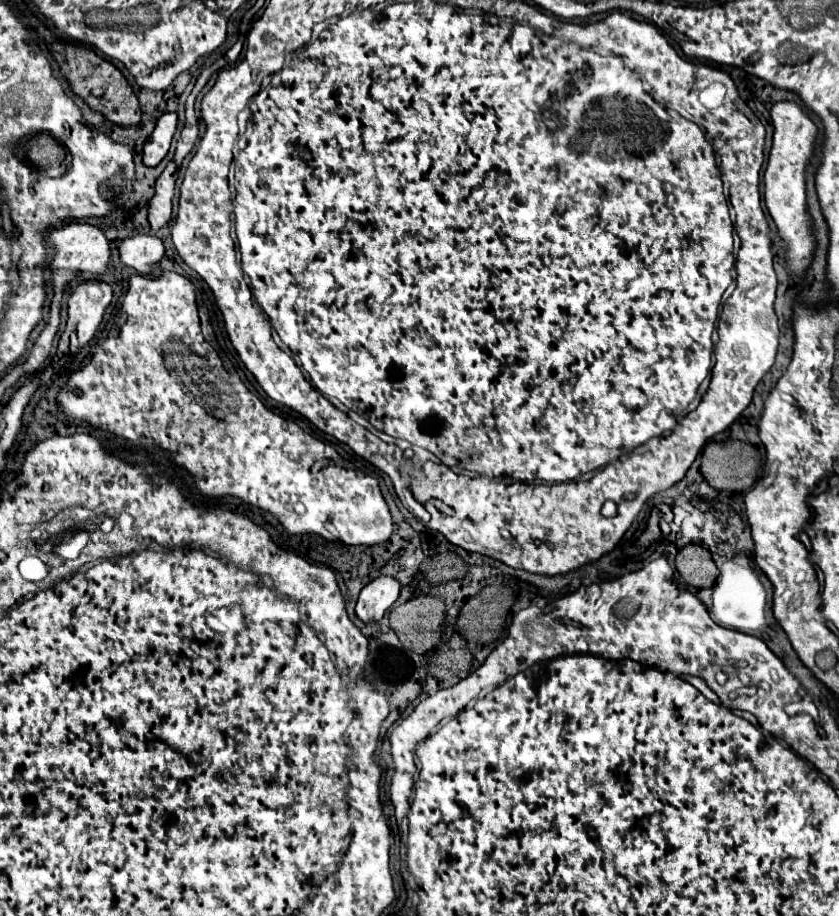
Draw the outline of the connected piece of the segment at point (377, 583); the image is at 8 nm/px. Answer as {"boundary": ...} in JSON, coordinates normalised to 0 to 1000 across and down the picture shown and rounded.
{"boundary":[[[449,629],[442,633],[428,648],[423,668],[426,672],[437,679],[452,679],[456,670],[471,659],[476,653],[476,635],[468,629]]]}

